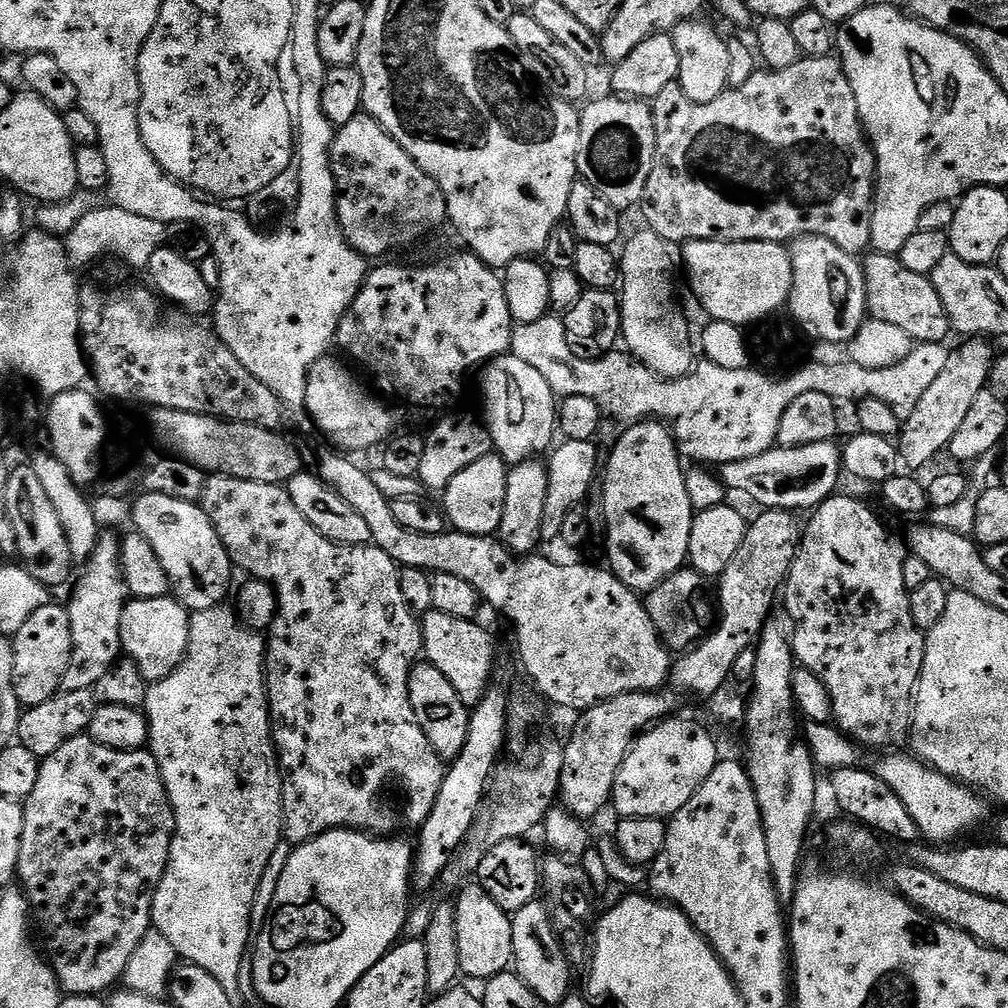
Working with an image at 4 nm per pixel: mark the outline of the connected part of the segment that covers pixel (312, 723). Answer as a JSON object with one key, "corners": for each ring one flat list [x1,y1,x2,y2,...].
{"corners":[[212,474,205,479,204,493,199,503,210,518,214,530,218,530,218,538,228,551,228,557,237,569,240,568,249,577,265,580,276,590,278,610,271,628,266,632,266,655,264,657,264,675,268,685,268,714,272,718,272,740,276,743,276,758,280,762,280,770,284,777,282,786,282,806,284,807,283,839,295,846,321,836,323,832,333,832,335,828,354,828,357,832,366,832,377,838,392,838,397,834,408,834,411,830,419,830,426,822,430,810,434,810,434,798,438,798,438,790,444,781,445,761,430,746,426,734,422,734,422,726,418,726,418,718,414,718,414,706,410,706,410,674,412,667,421,659,424,650,424,630,417,613,406,606,406,598,402,598,402,582,400,568,392,561,386,550,375,544,335,544,330,538,318,534,302,514,298,514,298,506,290,498,287,487,279,484,263,484,250,482,233,476]]}

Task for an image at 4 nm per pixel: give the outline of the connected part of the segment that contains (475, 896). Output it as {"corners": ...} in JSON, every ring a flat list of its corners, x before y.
{"corners":[[468,882,459,889,460,897,454,900,456,905,456,925,458,926,458,958,460,971,472,980,486,982,491,976,499,972,509,971,513,963,514,937,512,930,512,916,482,890,482,886,475,882]]}

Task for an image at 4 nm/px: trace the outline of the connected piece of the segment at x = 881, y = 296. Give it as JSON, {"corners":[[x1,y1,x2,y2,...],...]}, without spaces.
{"corners":[[873,251,862,260,864,289,868,295,868,316,904,330,914,342,939,344,950,336,948,315,931,279,902,266,899,255]]}

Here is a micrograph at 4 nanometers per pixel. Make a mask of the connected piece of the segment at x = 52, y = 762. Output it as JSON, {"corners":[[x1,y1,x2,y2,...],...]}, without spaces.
{"corners":[[75,736,70,742,58,746,54,754,43,757,40,760,40,769,34,788,27,799,23,801,24,825,22,826,22,846,18,850,18,884,28,899,31,919,34,928,40,931,44,939,43,951,46,959,52,965,52,972,56,975,56,982,69,996,95,996,104,994,113,986,121,983,126,966,138,950,142,938,152,928,152,903,154,894,162,882,162,874,168,865,168,855,172,839,176,833,174,822,174,810,170,806,170,798,166,786,162,782,162,774,158,762,152,757,151,751,127,752,126,750,110,750,108,746,102,746,94,742,89,736]]}

